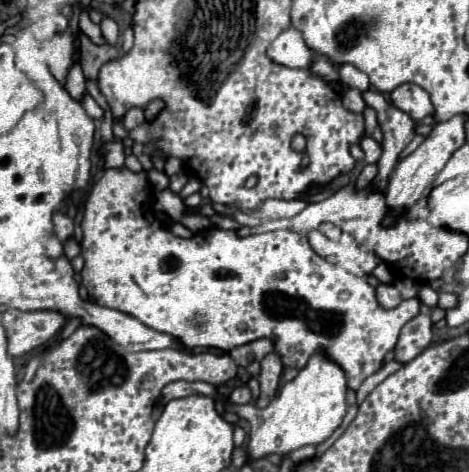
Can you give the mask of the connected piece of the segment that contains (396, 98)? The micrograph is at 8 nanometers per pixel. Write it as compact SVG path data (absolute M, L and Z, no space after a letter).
M402 84L402 86L398 86L390 94L390 100L392 100L392 104L396 108L400 108L408 116L412 116L416 122L420 122L424 116L434 114L434 106L430 102L430 96L426 94L426 90L422 90L416 84Z

